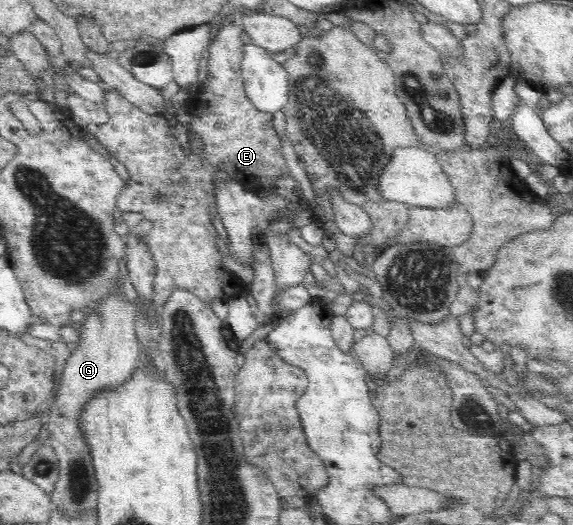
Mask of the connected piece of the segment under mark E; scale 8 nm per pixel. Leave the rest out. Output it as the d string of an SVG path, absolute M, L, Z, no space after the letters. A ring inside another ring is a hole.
M232 22L224 23L221 28L218 30L217 35L212 39L212 43L208 46L209 51L209 60L207 65L207 78L204 81L203 94L197 96L197 108L193 108L193 114L191 115L191 122L188 125L188 131L197 134L202 140L204 145L203 152L196 156L193 153L190 156L186 156L180 143L178 143L177 138L174 135L171 135L170 128L168 127L168 120L163 114L147 114L146 112L141 111L134 104L131 104L129 101L125 100L125 97L121 96L116 90L106 91L104 101L102 105L104 106L105 112L109 114L109 120L105 124L99 125L99 130L96 132L95 137L97 140L103 144L105 149L109 153L113 154L121 164L125 164L125 168L128 171L128 181L125 181L125 192L121 192L119 200L116 202L117 208L121 212L140 212L143 214L144 218L151 221L152 227L148 233L146 233L145 241L149 247L150 253L152 254L152 259L154 260L156 271L155 278L153 280L153 291L155 294L153 296L153 305L157 308L160 308L167 302L169 295L175 289L185 289L191 293L195 293L195 296L199 297L201 301L205 301L205 305L211 302L217 296L220 296L223 301L228 302L229 300L238 297L240 294L243 294L247 290L247 287L244 286L243 282L233 273L228 273L228 270L223 268L223 261L221 261L221 255L217 247L215 247L215 237L217 236L217 231L211 223L211 214L216 213L216 204L215 204L215 195L214 195L214 174L217 171L225 171L227 175L231 175L237 183L243 185L244 187L249 188L249 190L265 190L271 189L271 186L275 184L279 175L284 175L289 173L289 167L287 167L287 162L282 154L282 145L281 139L277 136L275 129L273 129L272 114L267 112L261 112L256 109L256 106L247 98L245 94L244 84L242 81L242 72L240 69L240 64L243 60L243 28Z

